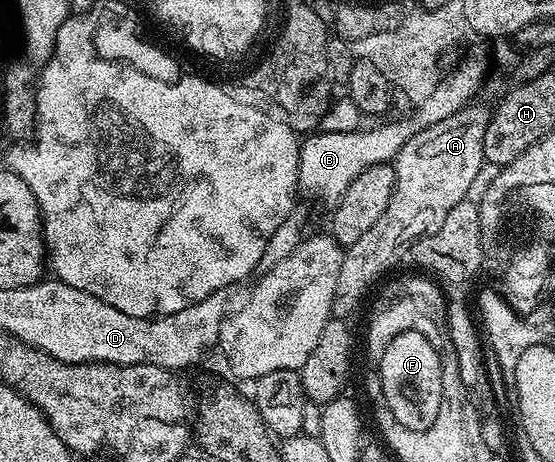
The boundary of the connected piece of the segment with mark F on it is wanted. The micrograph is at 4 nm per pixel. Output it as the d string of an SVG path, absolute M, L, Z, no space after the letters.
M422 330L396 334L396 338L386 343L382 361L376 365L380 370L383 393L388 398L392 397L397 421L414 431L423 431L432 426L440 409L442 356L426 336L429 335Z

